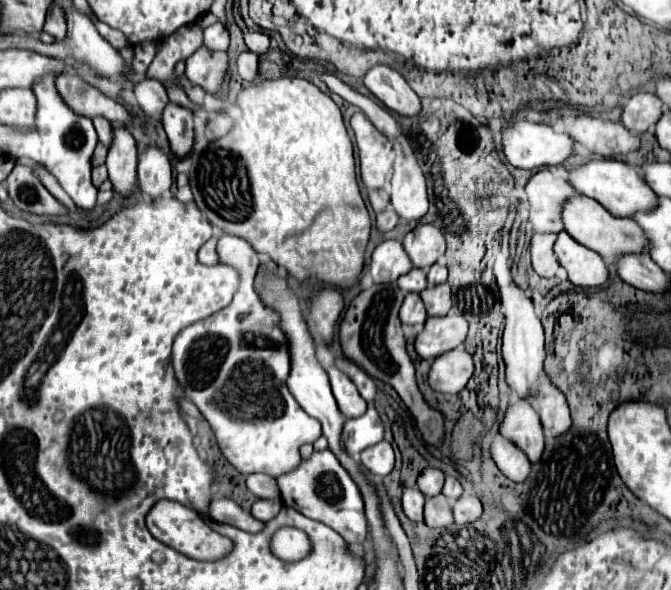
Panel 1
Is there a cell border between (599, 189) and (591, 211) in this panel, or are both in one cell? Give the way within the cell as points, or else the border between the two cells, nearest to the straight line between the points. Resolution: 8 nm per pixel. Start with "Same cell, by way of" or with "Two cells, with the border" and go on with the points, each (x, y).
Two cells, with the border (576, 193), (594, 198), (609, 210), (613, 216), (619, 218), (632, 217)

